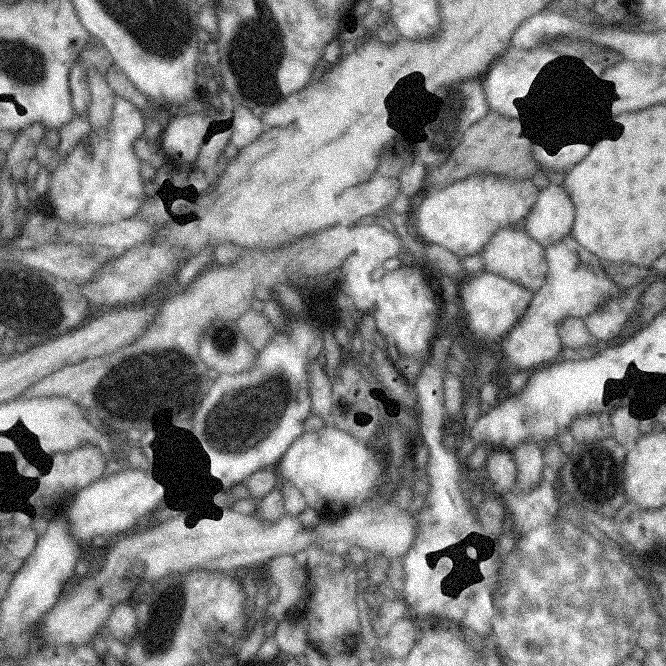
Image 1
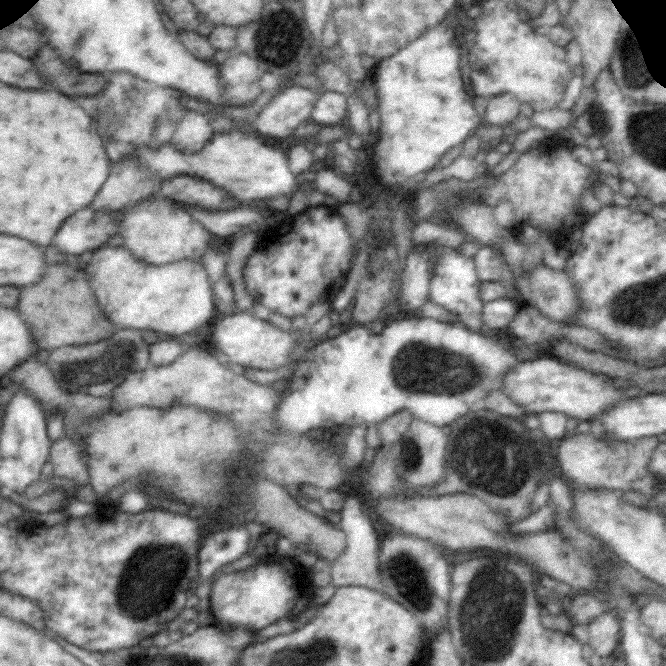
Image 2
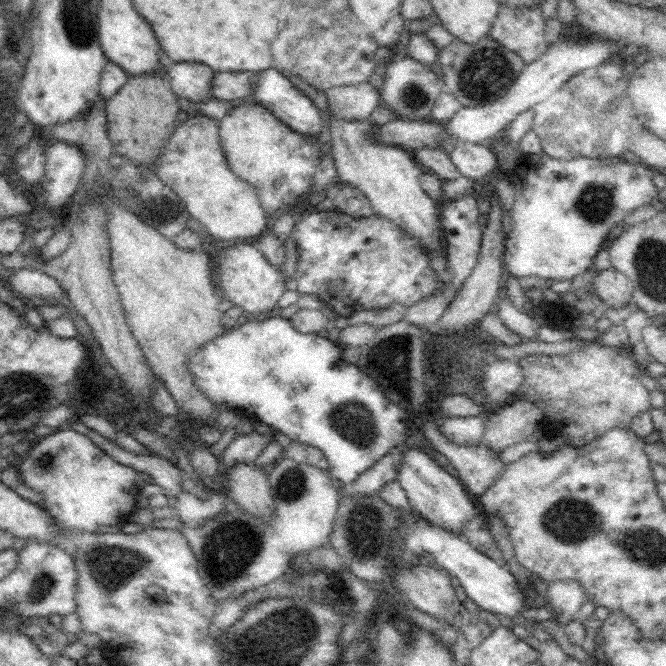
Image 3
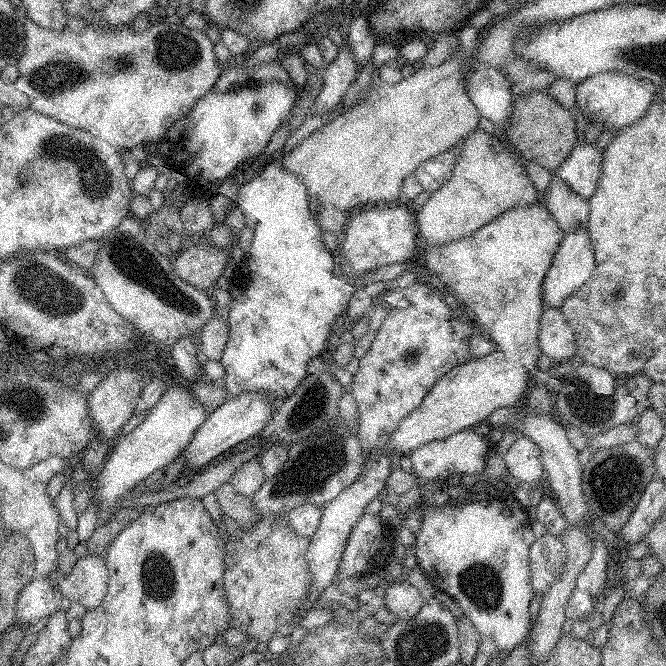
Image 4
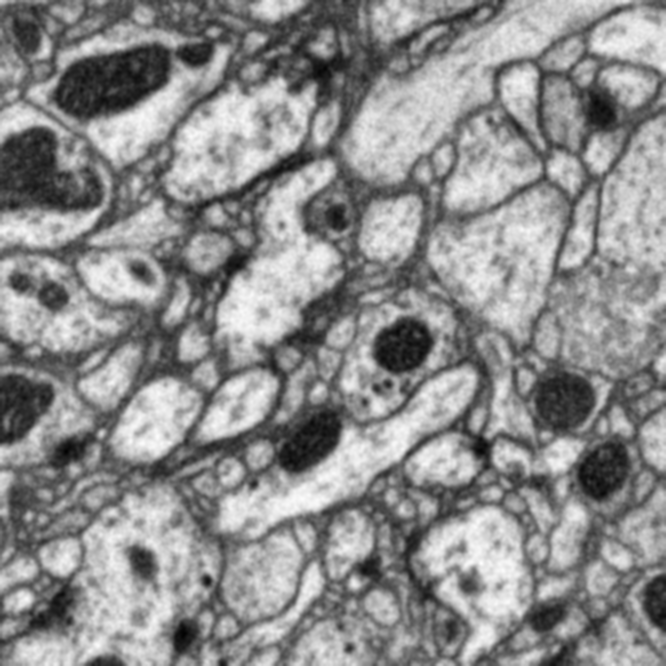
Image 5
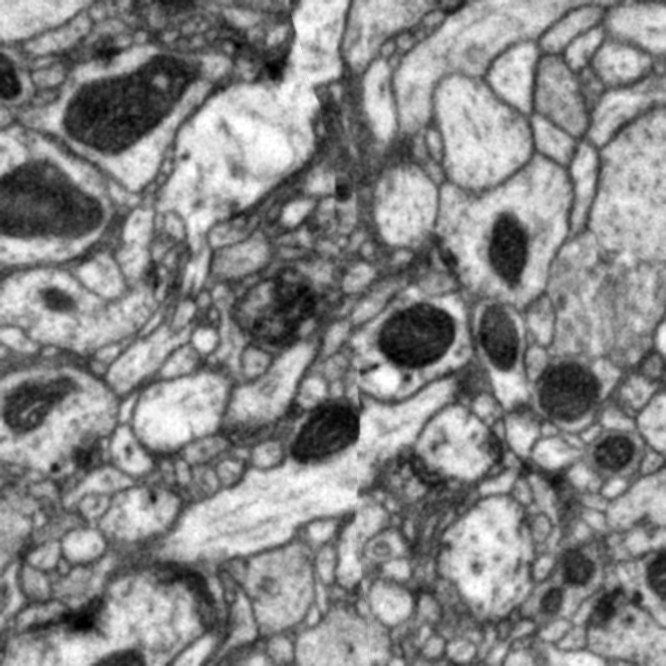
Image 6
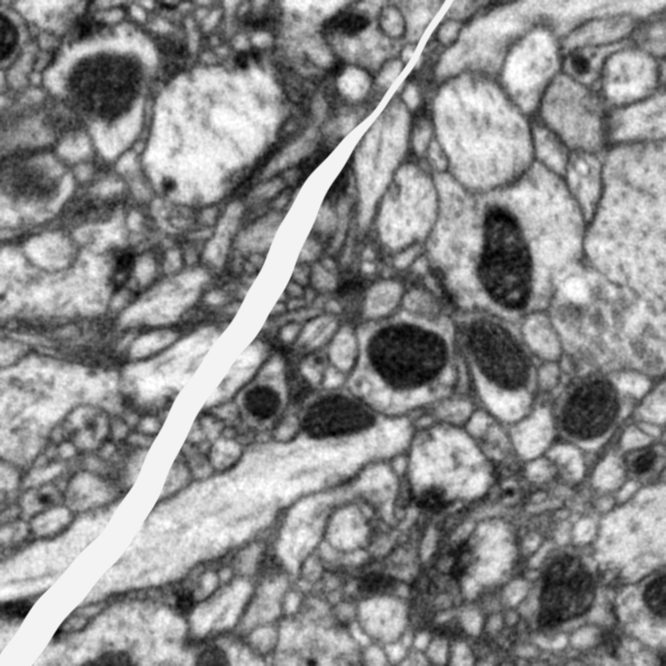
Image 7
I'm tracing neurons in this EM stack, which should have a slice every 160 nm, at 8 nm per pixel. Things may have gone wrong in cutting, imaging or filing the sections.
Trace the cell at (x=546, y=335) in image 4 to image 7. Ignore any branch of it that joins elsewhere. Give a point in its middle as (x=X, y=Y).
(x=538, y=331)

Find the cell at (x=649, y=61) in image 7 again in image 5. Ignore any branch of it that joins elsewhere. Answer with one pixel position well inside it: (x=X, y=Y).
(x=632, y=88)

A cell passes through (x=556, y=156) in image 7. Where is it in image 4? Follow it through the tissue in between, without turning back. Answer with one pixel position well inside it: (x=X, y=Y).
(x=570, y=212)

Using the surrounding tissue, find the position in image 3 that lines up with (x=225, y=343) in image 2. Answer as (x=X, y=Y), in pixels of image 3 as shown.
(x=241, y=270)

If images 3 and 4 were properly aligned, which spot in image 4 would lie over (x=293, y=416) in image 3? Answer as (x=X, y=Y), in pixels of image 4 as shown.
(x=260, y=317)

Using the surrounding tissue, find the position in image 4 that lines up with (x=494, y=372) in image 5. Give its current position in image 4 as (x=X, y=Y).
(x=514, y=373)

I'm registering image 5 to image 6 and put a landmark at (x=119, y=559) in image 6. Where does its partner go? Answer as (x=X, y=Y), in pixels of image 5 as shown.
(x=101, y=560)

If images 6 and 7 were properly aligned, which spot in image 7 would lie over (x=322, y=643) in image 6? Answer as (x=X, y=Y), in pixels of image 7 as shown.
(x=302, y=643)

